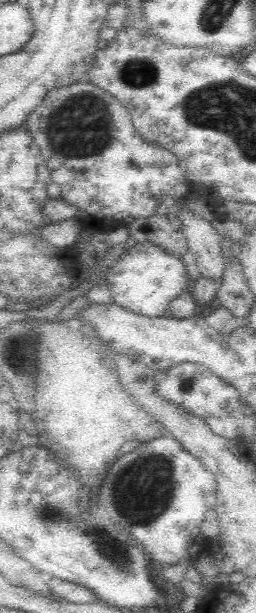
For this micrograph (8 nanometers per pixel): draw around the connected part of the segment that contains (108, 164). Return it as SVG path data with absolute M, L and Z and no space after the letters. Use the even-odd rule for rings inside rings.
M81 81L48 91L38 109L26 119L25 127L44 156L51 182L60 186L61 198L73 204L81 214L113 217L126 223L154 215L164 196L178 201L185 198L190 189L190 183L184 177L174 152L142 138L134 129L125 107L115 97L89 82Z

